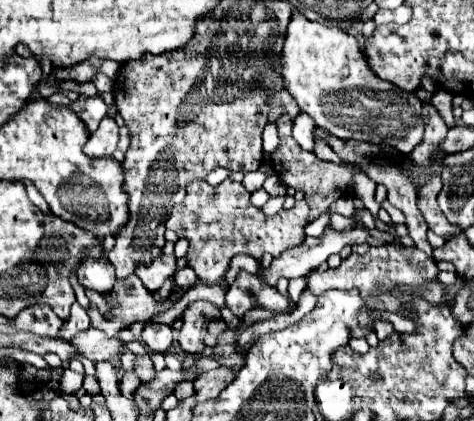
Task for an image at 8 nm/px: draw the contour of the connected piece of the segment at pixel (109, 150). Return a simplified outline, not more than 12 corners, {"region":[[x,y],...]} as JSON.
{"region":[[106,115],[84,153],[110,157],[118,147],[116,121]]}

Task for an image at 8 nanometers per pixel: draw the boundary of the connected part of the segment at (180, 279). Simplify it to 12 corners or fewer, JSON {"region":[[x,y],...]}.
{"region":[[188,265],[178,269],[174,279],[178,287],[190,287],[198,281]]}

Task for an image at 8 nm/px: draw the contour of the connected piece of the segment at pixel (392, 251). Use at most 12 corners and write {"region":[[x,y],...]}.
{"region":[[370,247],[340,267],[306,275],[306,289],[359,289],[438,281],[418,248]]}

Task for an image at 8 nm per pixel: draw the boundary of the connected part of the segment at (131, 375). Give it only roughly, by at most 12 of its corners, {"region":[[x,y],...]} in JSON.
{"region":[[126,371],[120,383],[122,395],[132,397],[140,379],[134,371]]}

